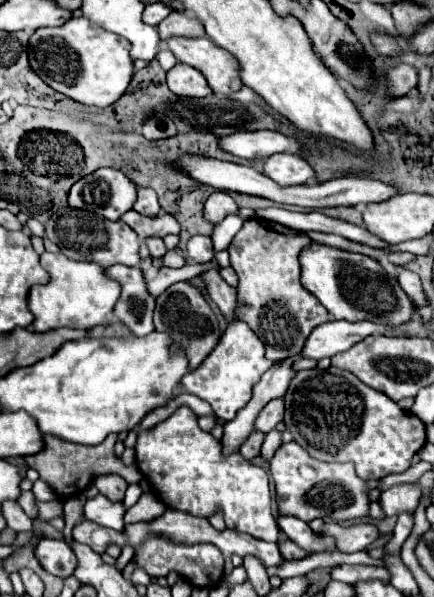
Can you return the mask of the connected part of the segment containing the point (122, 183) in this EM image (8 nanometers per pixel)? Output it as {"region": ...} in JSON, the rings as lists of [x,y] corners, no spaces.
{"region":[[[100,168],[94,174],[80,178],[72,186],[70,196],[68,196],[68,204],[72,208],[88,210],[88,212],[104,216],[108,220],[118,220],[124,212],[132,210],[134,202],[136,202],[136,186],[120,170],[114,170],[114,168]]]}

